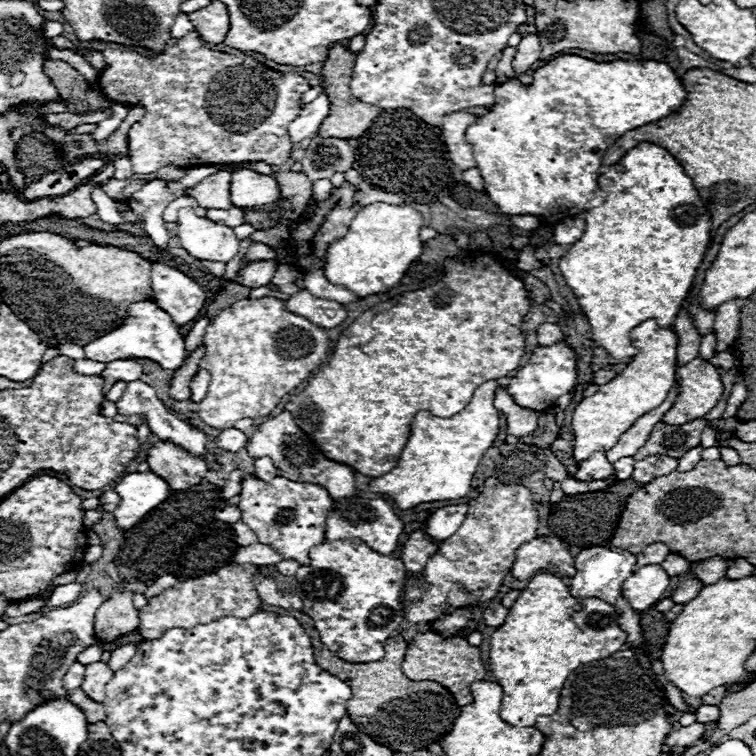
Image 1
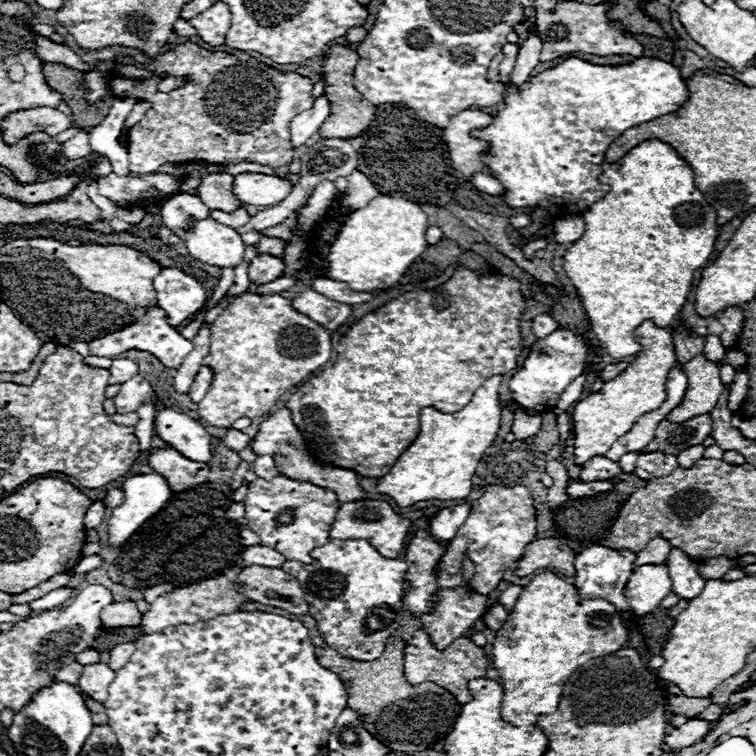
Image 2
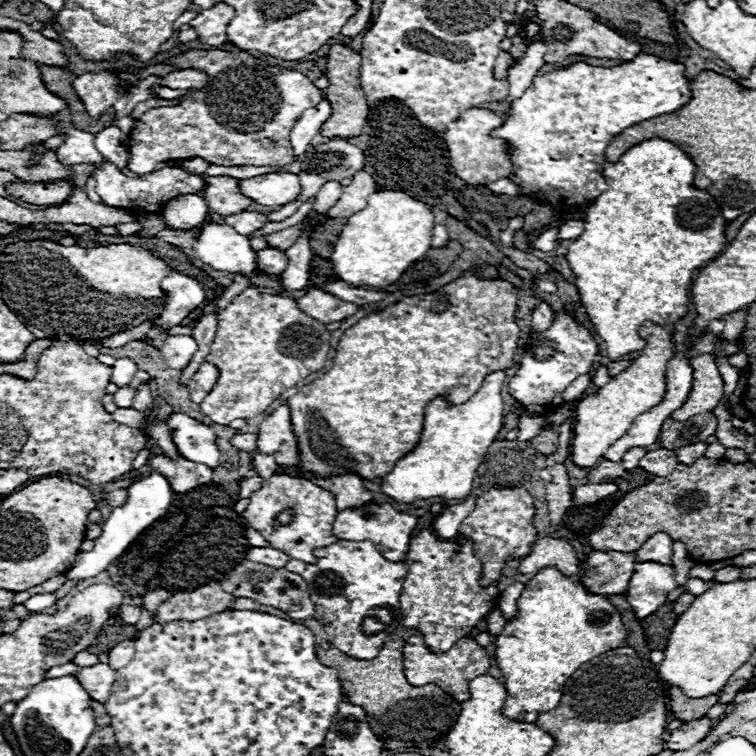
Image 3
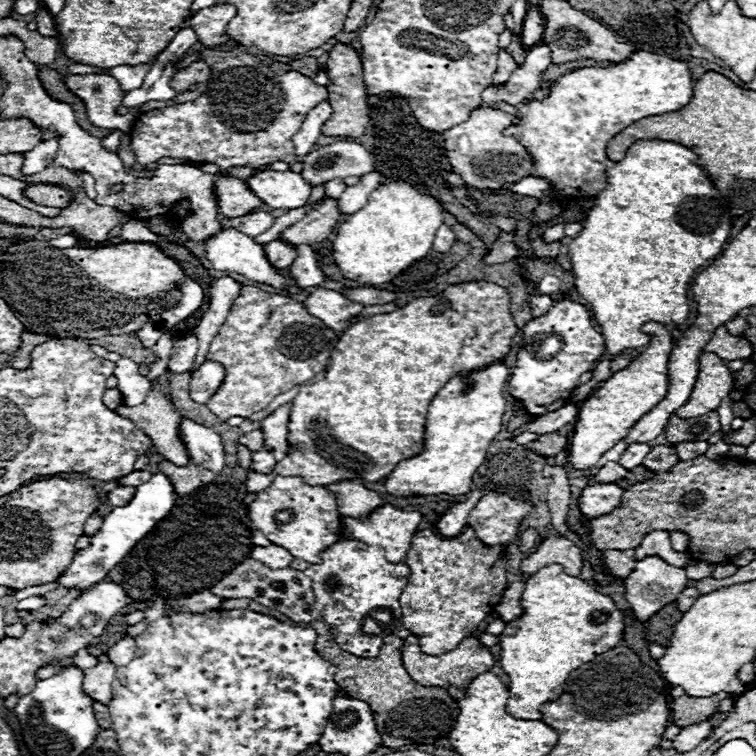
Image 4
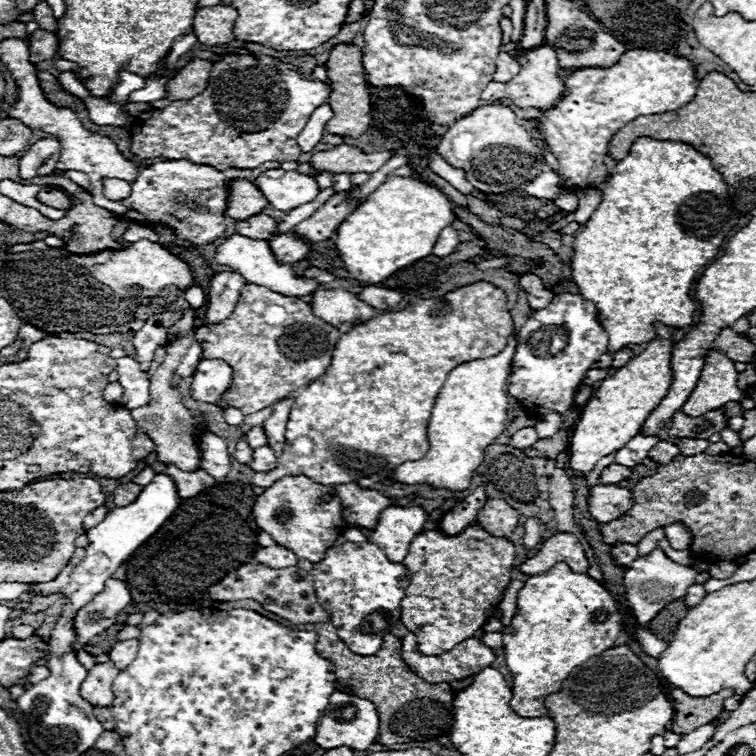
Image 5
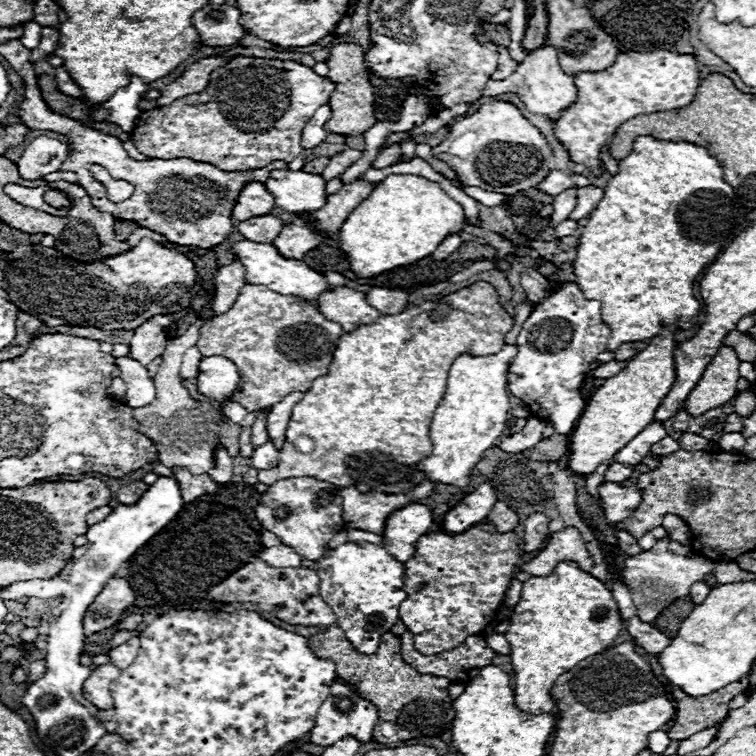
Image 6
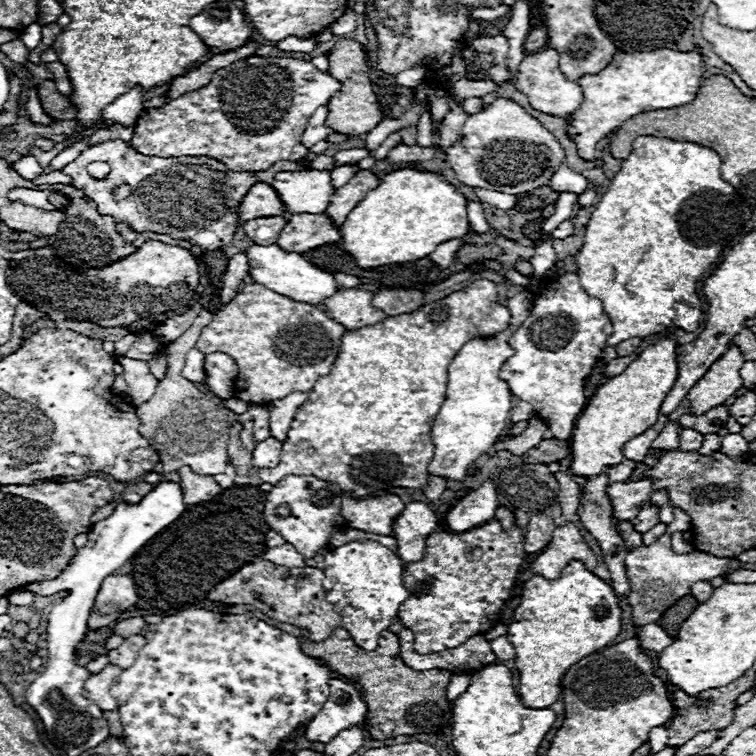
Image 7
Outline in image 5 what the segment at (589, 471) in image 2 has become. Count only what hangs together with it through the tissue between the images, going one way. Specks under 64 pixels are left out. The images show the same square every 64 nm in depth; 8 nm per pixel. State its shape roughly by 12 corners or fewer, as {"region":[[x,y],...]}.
{"region":[[610,464],[600,474],[602,484],[616,484],[632,474],[632,468]]}

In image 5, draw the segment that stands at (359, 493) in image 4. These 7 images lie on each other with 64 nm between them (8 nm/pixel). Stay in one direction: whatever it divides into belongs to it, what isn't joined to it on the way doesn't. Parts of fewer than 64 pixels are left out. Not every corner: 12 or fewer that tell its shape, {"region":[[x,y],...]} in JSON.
{"region":[[356,482],[334,486],[346,522],[374,528],[394,502]]}

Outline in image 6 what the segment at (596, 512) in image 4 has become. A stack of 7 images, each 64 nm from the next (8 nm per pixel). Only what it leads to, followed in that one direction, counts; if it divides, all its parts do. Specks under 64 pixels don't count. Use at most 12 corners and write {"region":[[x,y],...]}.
{"region":[[600,484],[604,518],[610,524],[632,516],[640,490]]}

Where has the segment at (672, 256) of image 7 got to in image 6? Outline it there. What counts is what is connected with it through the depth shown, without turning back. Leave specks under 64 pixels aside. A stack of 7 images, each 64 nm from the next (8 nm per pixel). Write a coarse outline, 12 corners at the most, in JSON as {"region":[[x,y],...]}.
{"region":[[634,140],[574,276],[608,350],[688,330],[744,218],[690,142]]}

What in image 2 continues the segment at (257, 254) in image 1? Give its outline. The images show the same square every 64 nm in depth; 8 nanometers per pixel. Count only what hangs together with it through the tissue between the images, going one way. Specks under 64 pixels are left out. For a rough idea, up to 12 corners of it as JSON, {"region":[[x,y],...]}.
{"region":[[276,238],[256,242],[258,254],[282,256],[284,244]]}

